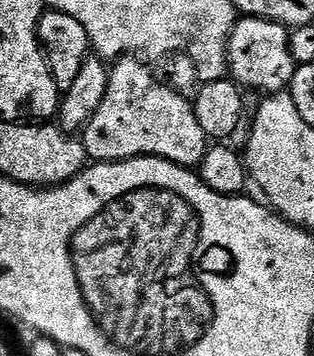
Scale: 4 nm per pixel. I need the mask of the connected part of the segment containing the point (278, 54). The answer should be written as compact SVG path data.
M240 17L236 21L227 45L229 74L240 87L256 86L264 95L277 94L290 87L296 62L291 55L291 36L288 27L264 18Z

